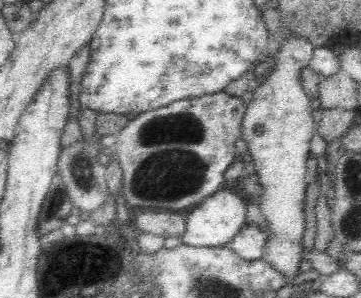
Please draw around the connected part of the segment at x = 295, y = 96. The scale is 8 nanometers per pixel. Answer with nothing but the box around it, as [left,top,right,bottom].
[241,36,316,277]

